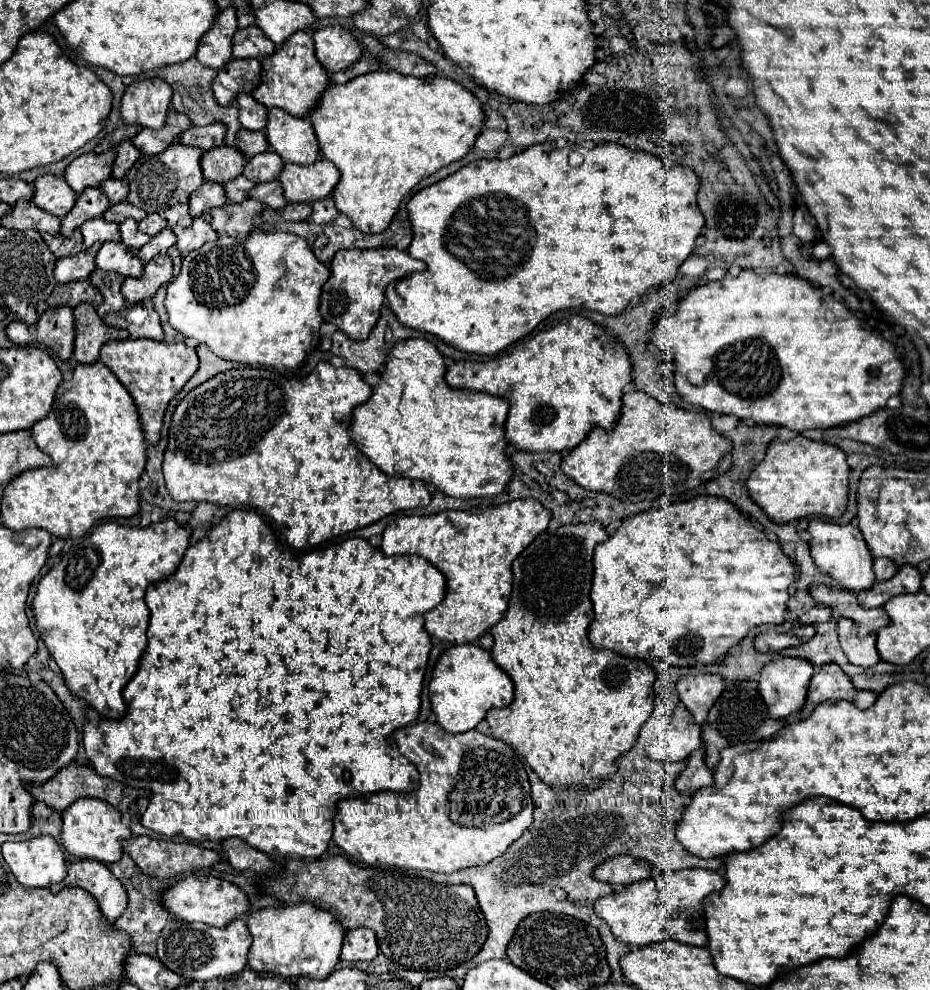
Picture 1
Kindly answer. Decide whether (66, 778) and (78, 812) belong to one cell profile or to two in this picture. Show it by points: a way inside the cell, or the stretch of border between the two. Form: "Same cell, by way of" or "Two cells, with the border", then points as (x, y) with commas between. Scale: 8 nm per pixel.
Two cells, with the border (61, 813), (76, 802), (76, 800), (99, 798), (114, 806), (122, 814)

